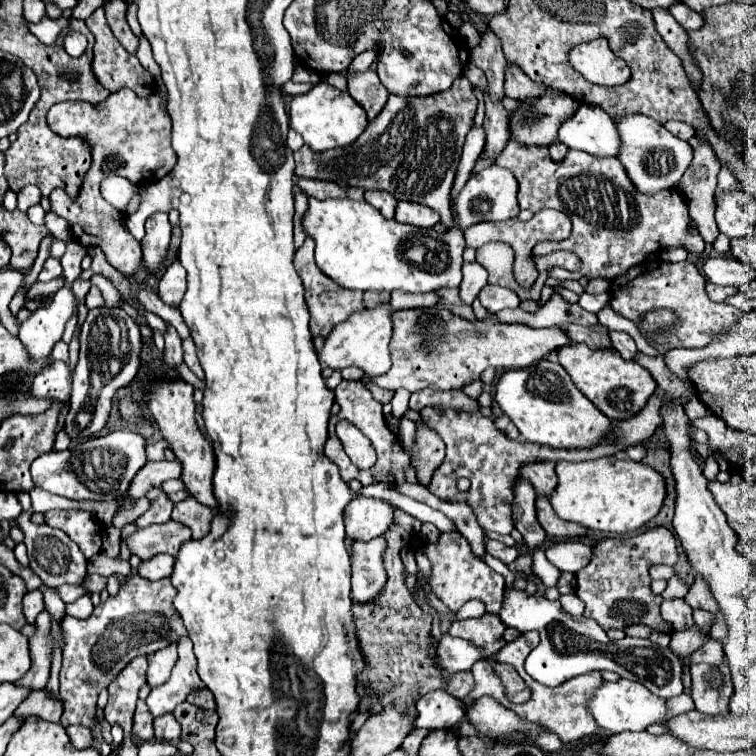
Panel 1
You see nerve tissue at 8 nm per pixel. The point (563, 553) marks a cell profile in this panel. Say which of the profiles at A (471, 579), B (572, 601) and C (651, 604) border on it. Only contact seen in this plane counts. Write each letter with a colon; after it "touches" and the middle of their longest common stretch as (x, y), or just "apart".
A: apart
B: apart
C: touches (587, 562)

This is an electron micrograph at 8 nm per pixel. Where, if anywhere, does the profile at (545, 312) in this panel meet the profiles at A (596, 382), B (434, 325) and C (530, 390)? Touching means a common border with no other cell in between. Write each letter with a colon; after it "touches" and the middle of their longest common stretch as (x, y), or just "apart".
A: apart
B: touches (526, 323)
C: apart

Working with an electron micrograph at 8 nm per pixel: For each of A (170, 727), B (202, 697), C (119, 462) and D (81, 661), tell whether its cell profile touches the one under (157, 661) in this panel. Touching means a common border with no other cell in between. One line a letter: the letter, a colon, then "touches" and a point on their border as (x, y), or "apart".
A: apart
B: apart
C: apart
D: touches (161, 648)

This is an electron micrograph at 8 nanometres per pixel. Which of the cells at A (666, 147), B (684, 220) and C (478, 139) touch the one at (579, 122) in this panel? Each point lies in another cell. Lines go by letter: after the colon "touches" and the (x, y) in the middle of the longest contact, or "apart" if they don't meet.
A: touches (619, 138)
B: touches (591, 154)
C: apart

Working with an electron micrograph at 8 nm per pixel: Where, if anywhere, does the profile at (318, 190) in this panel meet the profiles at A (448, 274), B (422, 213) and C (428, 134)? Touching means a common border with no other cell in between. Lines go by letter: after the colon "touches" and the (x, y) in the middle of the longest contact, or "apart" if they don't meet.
A: touches (327, 197)
B: apart
C: touches (321, 179)

